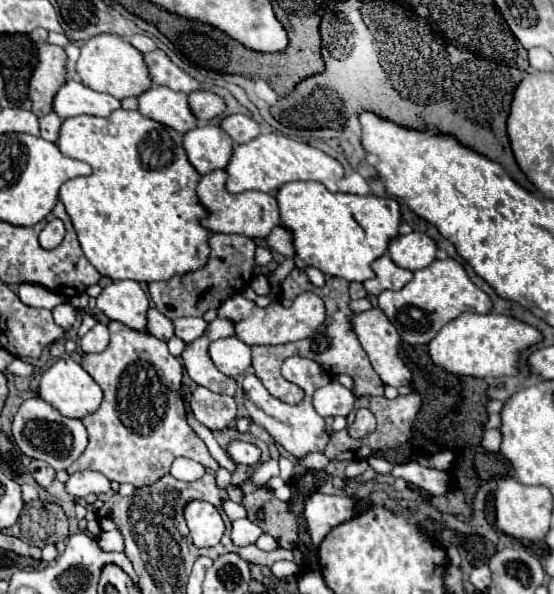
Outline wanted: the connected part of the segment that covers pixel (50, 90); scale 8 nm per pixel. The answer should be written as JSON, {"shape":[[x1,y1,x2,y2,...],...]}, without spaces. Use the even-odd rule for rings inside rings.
{"shape":[[38,45,38,65,30,79,32,111,42,117,52,111,52,101,60,85,66,81,66,53,62,47]]}

